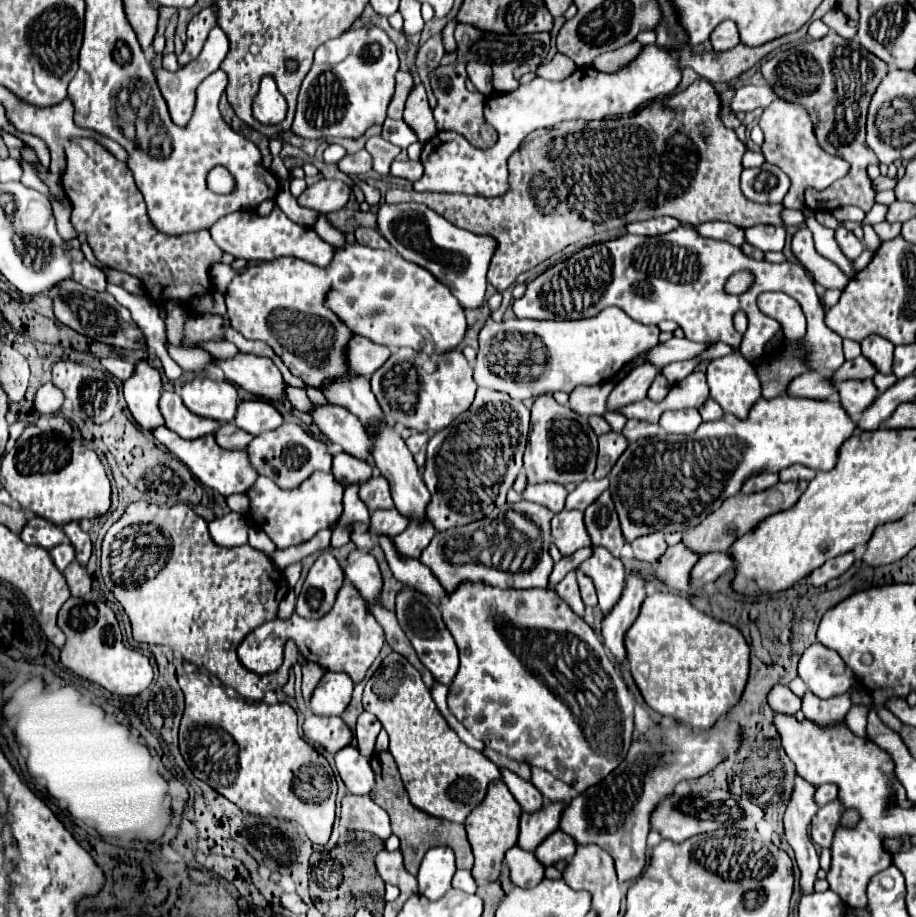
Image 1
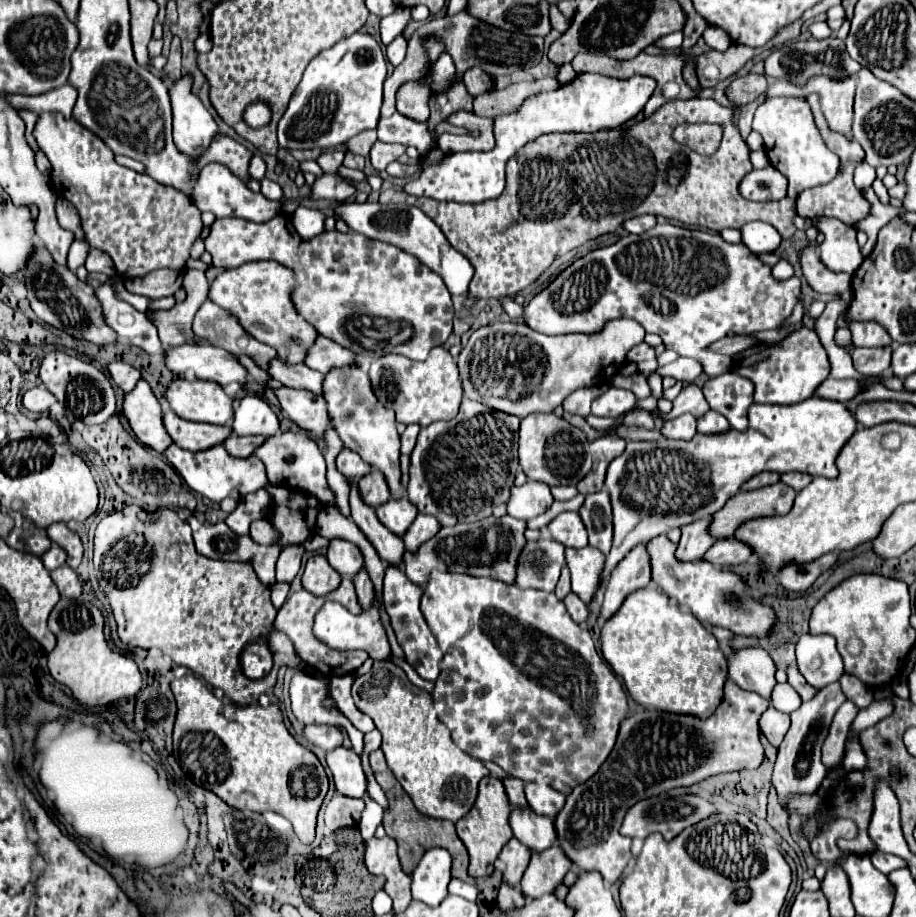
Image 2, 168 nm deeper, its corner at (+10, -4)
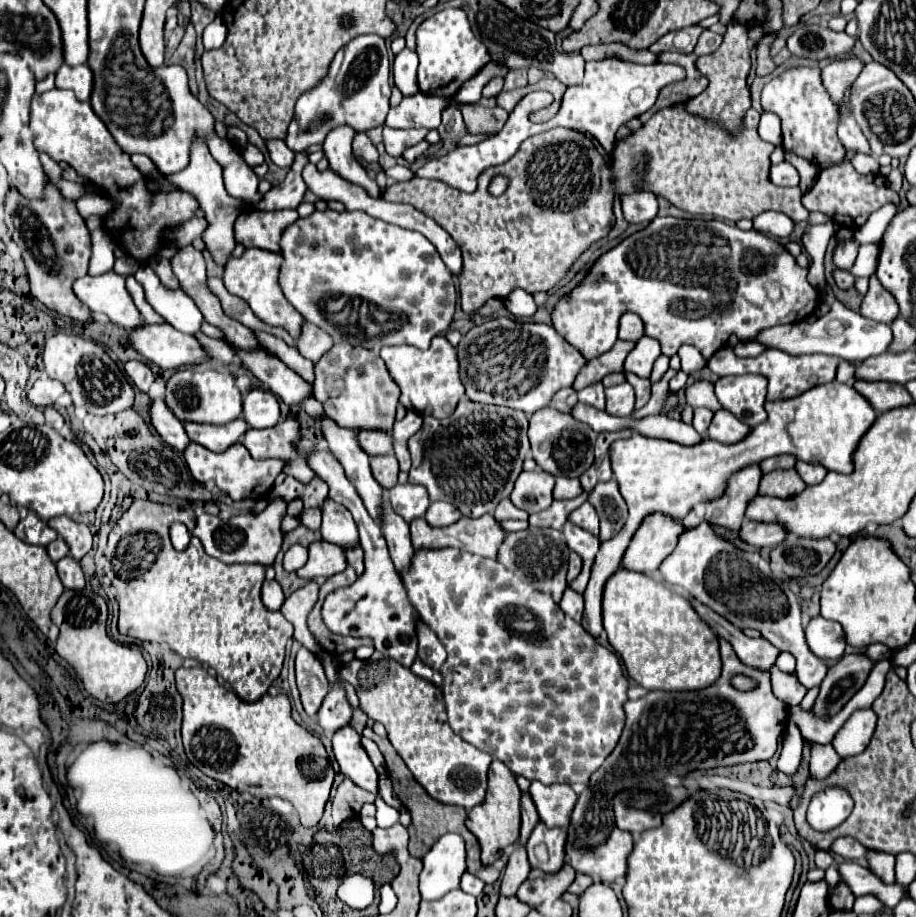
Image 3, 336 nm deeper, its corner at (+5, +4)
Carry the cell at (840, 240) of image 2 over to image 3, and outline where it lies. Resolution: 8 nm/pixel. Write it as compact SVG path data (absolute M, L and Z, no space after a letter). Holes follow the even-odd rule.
M839 239L833 249L833 263L837 269L851 269L857 257L859 245L855 239Z

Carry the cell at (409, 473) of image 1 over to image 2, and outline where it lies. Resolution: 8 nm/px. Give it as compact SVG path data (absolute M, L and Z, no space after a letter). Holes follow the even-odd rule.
M360 365L330 369L324 375L322 397L328 405L330 423L344 441L344 447L356 451L364 461L382 471L386 475L392 497L396 497L400 489L400 437L396 431L396 419L392 409L380 405L380 401L376 399L366 369Z

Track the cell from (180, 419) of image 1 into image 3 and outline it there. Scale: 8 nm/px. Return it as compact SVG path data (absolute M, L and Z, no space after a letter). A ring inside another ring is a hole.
M239 417L229 425L197 425L197 423L183 423L191 441L211 449L211 451L225 451L229 445L239 441L249 425Z

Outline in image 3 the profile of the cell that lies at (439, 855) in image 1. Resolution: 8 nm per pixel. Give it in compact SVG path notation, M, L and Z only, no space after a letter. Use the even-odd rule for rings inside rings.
M447 833L423 857L423 871L419 877L421 899L433 901L445 897L445 893L459 887L463 871L465 871L465 843L461 835Z

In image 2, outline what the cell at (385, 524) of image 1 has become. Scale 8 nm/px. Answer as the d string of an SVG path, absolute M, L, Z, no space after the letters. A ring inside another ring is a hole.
M406 497L402 499L390 499L386 503L382 503L378 509L376 509L380 521L392 531L396 533L398 537L402 537L408 527L412 525L412 521L416 519L418 515L418 509L414 503L410 503Z

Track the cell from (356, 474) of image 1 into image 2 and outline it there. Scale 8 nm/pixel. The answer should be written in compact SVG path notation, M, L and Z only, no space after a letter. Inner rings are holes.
M342 449L342 453L338 455L336 459L336 465L338 465L338 471L346 477L364 477L366 473L370 473L370 465L366 461L362 461L362 457L350 449Z

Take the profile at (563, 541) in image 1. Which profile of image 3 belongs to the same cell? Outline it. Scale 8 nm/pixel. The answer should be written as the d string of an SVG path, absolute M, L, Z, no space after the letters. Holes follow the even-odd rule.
M583 503L581 507L577 507L573 513L569 513L567 521L573 521L573 525L587 529L593 535L599 535L599 519L591 503Z

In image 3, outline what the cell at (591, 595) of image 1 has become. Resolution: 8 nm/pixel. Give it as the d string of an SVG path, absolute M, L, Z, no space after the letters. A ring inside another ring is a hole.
M567 587L565 593L563 593L563 599L561 599L559 607L567 615L571 615L575 621L581 621L581 617L583 617L583 595L577 595L571 587Z

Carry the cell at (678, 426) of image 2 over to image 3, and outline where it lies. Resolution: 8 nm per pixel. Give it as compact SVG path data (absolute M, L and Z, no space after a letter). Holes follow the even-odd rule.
M697 409L695 411L693 429L697 429L697 433L701 433L701 437L707 435L707 427L711 423L711 417L713 417L713 411L709 411L709 409Z

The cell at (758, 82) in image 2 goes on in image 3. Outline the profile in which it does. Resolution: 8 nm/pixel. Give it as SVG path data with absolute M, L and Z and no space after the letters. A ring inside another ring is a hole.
M769 33L767 37L763 37L763 41L757 45L757 77L767 77L775 71L775 63L769 55L769 47L775 41L777 33Z

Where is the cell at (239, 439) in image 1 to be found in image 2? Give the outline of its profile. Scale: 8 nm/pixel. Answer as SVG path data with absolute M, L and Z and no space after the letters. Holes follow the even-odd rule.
M232 435L226 441L226 449L234 457L250 457L264 441L266 441L266 437L262 437L262 435L258 435L258 437L238 437L238 435Z

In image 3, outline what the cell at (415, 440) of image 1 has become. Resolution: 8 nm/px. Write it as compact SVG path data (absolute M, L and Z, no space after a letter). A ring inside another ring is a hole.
M407 411L407 415L395 423L393 439L407 441L413 433L417 433L417 429L421 429L421 425L423 425L423 417L417 411Z

